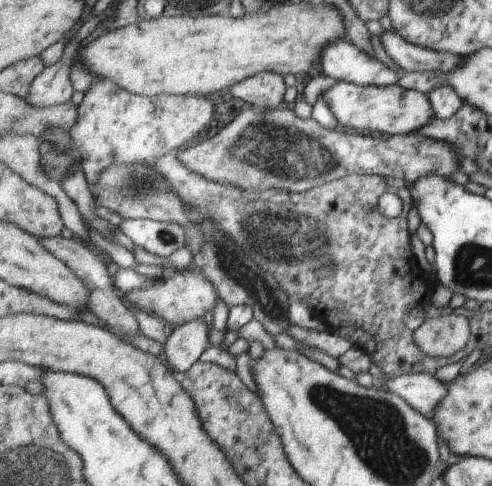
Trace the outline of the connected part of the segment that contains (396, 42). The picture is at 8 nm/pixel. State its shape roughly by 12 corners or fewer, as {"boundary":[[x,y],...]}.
{"boundary":[[391,31],[380,42],[400,73],[451,73],[461,55],[408,43]]}

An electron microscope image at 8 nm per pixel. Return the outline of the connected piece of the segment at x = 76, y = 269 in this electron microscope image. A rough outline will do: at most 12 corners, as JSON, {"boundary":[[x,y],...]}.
{"boundary":[[75,238],[40,241],[93,290],[87,308],[120,337],[138,337],[135,314],[113,290],[101,258]]}

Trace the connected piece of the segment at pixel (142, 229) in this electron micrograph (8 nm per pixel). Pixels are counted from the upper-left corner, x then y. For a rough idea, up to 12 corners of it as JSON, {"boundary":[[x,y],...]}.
{"boundary":[[127,219],[134,245],[167,259],[188,247],[178,222]]}

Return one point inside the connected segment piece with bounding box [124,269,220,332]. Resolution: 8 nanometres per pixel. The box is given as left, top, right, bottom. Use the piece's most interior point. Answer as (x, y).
(183, 297)

